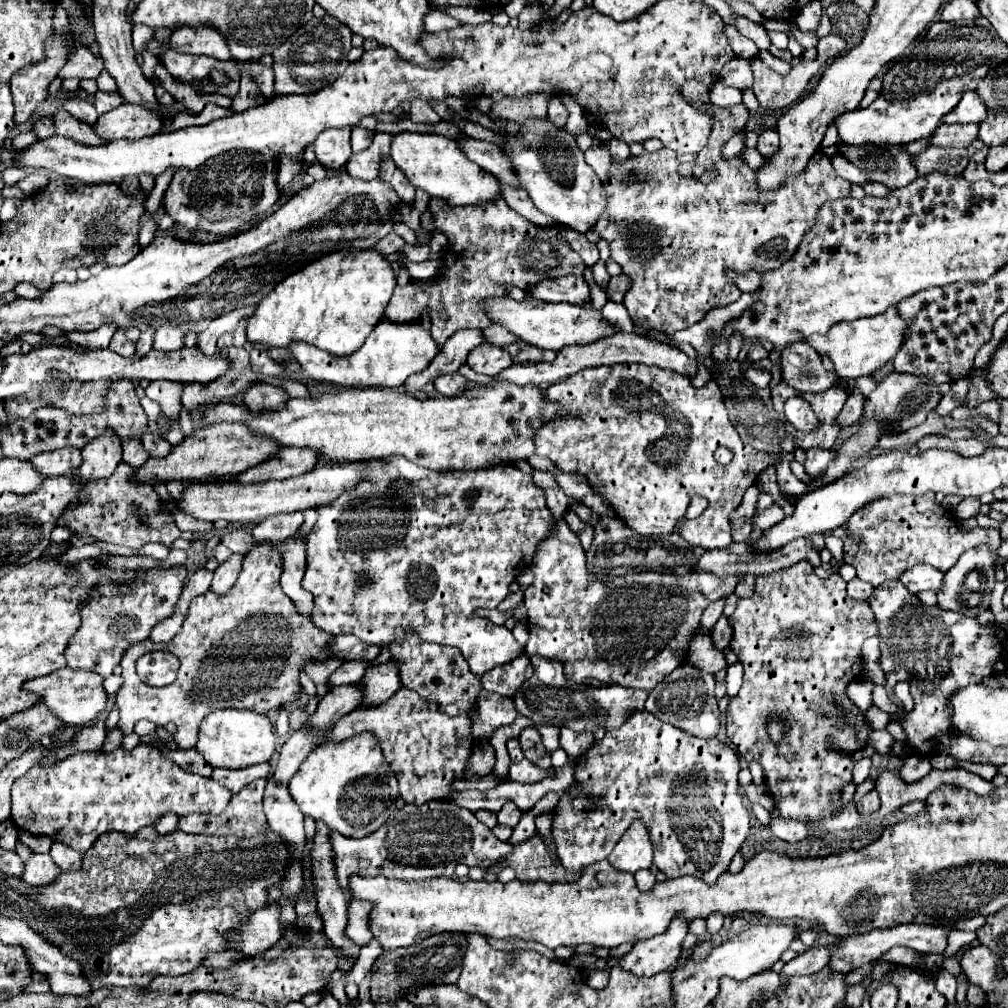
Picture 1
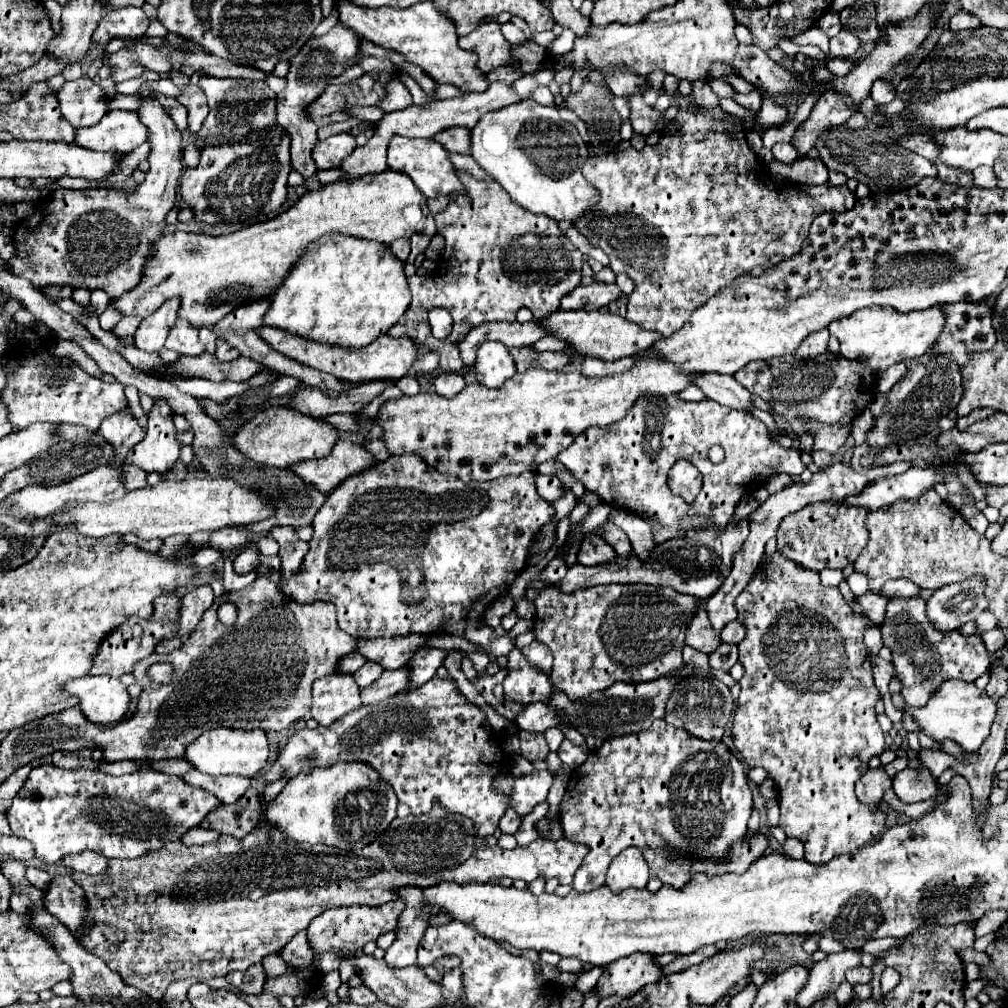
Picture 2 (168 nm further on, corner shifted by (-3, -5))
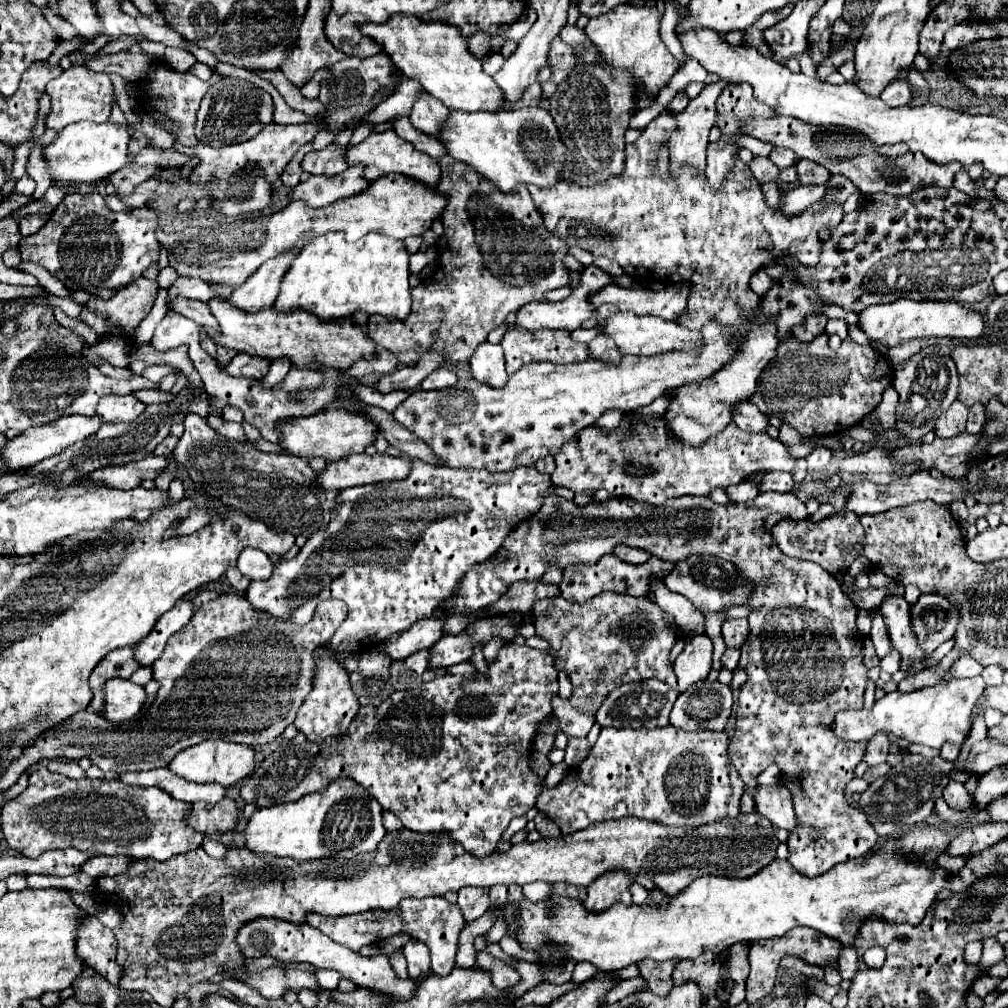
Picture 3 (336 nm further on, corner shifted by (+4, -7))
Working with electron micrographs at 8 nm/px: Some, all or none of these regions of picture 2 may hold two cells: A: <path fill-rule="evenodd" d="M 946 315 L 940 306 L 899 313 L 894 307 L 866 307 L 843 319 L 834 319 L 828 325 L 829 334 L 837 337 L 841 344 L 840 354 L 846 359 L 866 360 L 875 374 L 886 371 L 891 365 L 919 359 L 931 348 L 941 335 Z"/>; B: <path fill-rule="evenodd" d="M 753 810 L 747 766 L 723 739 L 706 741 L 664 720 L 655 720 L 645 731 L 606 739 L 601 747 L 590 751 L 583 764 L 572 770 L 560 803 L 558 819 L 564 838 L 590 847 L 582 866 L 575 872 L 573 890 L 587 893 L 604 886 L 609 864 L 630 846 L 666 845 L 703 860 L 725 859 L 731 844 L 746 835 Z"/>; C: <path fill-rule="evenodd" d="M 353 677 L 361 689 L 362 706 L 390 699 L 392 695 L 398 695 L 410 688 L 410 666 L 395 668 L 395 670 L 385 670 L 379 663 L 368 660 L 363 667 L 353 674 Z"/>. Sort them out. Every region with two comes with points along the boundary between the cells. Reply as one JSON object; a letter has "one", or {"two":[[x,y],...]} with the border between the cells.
{"A":"one","B":"one","C":{"two":[[386,670],[371,684],[361,689]]}}

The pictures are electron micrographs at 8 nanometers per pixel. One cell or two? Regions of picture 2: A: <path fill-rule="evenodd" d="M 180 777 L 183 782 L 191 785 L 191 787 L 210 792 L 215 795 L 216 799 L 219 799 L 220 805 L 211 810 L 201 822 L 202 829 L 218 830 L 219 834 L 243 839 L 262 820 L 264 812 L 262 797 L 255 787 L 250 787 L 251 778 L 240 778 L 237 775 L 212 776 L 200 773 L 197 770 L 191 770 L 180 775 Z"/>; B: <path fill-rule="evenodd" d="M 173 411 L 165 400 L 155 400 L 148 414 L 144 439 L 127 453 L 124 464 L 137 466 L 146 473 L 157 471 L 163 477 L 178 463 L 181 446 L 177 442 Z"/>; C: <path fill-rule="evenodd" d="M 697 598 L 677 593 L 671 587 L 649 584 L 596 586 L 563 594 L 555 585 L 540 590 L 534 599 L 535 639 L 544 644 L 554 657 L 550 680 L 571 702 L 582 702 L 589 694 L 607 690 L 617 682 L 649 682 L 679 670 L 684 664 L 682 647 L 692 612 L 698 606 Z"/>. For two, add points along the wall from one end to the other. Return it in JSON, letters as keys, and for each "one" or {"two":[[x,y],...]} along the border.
{"A":{"two":[[250,787],[235,802],[220,804]]},"B":"one","C":"one"}

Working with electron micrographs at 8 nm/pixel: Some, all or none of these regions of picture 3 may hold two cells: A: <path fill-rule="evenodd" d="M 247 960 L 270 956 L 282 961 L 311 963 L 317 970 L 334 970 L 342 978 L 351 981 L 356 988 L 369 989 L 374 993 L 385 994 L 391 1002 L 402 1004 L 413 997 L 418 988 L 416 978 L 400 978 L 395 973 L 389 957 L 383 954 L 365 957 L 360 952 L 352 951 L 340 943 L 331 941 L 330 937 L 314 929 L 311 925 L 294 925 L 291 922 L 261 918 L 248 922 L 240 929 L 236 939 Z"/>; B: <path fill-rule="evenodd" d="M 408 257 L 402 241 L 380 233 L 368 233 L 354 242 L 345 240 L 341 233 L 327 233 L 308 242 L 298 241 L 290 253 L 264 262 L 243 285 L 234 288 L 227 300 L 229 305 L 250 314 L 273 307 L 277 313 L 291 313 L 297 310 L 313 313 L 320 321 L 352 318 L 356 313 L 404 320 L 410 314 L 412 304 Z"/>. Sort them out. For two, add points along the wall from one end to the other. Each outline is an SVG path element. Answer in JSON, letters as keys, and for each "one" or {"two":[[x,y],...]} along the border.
{"A":"one","B":{"two":[[305,242],[281,277],[279,290],[273,301],[273,306]]}}

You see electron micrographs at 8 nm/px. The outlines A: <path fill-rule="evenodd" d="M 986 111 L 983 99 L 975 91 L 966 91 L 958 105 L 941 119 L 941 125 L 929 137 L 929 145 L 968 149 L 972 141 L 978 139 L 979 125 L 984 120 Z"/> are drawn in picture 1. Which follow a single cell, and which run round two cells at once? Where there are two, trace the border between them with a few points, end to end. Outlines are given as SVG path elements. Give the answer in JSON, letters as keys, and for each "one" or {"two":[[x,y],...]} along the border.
{"A":{"two":[[941,124],[955,122],[975,122],[979,124]]}}

